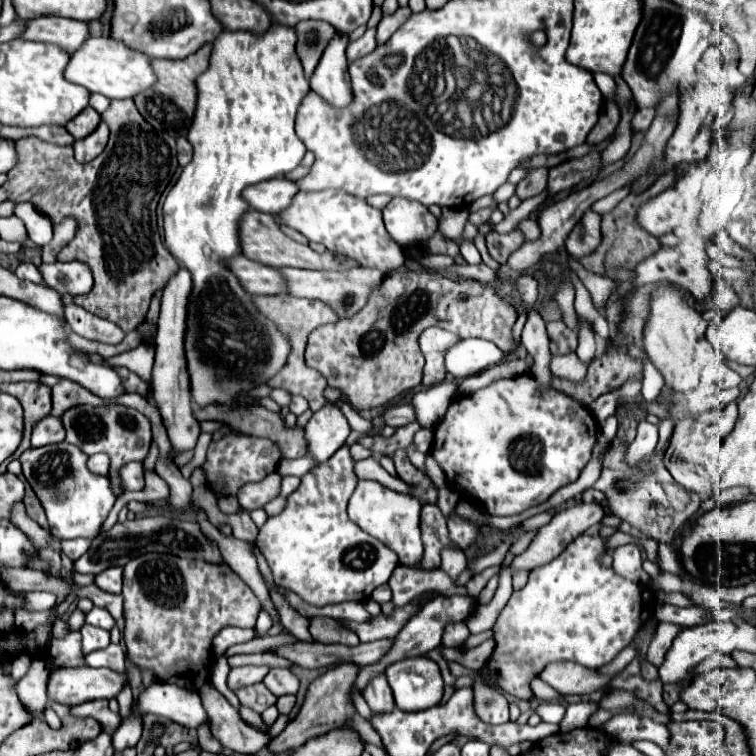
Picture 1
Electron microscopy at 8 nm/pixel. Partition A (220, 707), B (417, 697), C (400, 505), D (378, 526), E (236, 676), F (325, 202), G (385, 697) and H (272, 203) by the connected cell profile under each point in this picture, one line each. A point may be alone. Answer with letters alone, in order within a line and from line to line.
A
B
C D
E
F
G
H

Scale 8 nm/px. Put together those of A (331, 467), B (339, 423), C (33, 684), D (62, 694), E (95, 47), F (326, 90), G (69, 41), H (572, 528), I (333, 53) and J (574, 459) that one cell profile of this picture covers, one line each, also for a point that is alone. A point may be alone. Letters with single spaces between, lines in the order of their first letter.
A
B
C
D
E
F I
G
H
J

